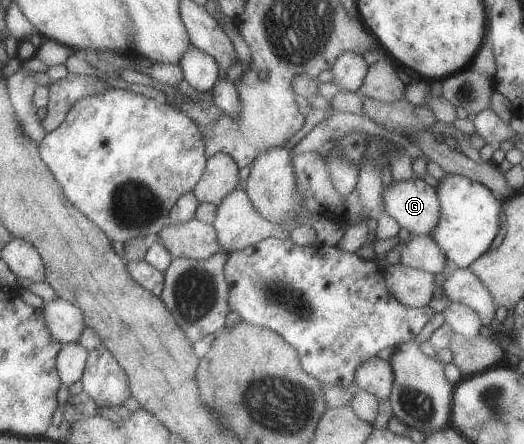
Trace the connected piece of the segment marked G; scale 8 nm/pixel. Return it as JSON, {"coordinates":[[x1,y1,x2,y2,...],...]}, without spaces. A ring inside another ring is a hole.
{"coordinates":[[414,175,406,180,393,179,388,186,382,186,380,202,383,202,384,212,398,222,399,228,408,230,411,236,430,237,440,216,440,205,434,187]]}

